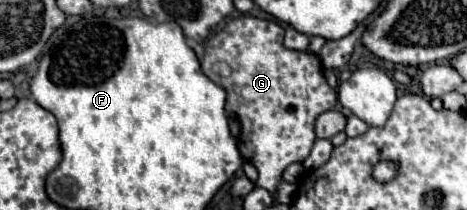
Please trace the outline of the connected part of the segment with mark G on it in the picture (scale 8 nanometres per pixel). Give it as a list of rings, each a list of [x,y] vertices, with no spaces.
[[[253,16],[235,18],[223,30],[219,30],[215,36],[207,40],[205,56],[201,62],[203,74],[227,92],[225,110],[233,114],[241,124],[239,152],[245,160],[249,160],[259,170],[257,186],[269,192],[275,192],[277,184],[283,178],[283,170],[289,164],[303,162],[309,156],[311,146],[315,142],[315,130],[313,130],[315,118],[321,112],[333,110],[337,106],[337,94],[323,76],[323,66],[319,56],[313,52],[297,52],[285,48],[283,34],[285,30],[273,20],[263,20]]]

